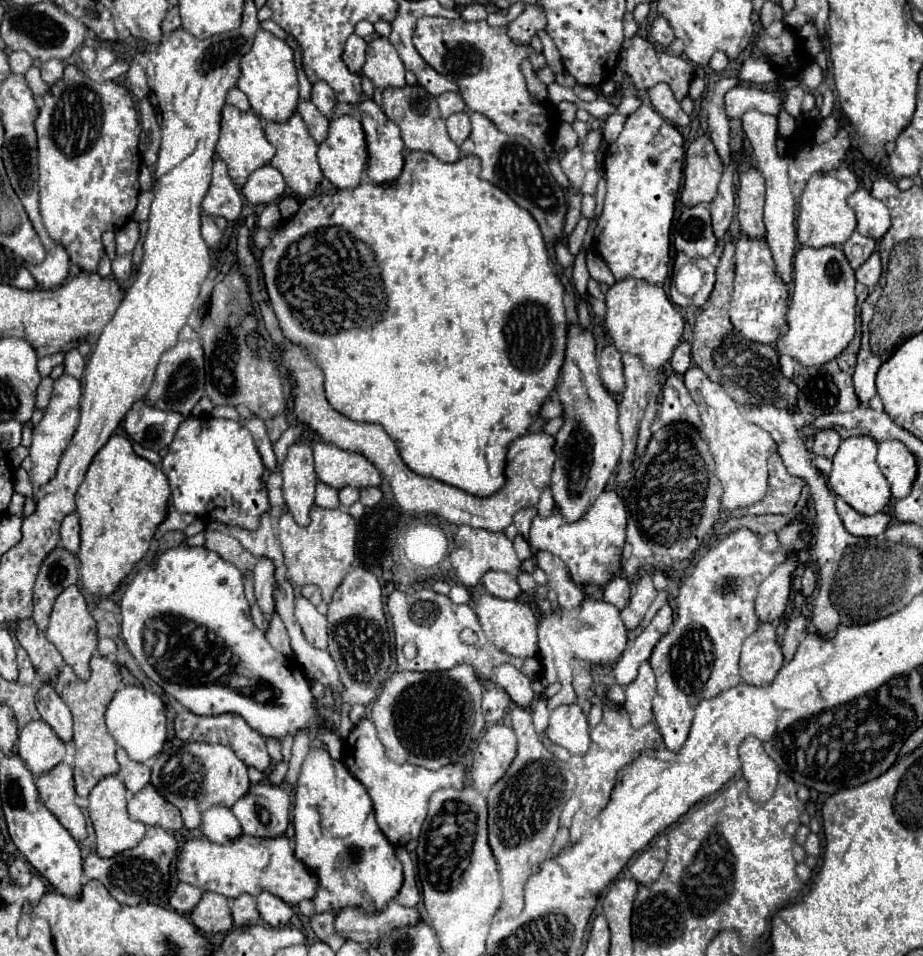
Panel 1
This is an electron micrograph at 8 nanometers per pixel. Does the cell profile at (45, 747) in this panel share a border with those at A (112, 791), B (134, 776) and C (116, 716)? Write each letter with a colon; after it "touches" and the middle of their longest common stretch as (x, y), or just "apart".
A: apart
B: apart
C: apart

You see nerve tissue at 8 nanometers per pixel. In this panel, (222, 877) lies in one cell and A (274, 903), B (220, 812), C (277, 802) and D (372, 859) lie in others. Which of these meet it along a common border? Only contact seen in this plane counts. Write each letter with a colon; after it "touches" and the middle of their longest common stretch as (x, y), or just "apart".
A: touches (277, 896)
B: touches (219, 843)
C: touches (262, 837)
D: touches (308, 867)

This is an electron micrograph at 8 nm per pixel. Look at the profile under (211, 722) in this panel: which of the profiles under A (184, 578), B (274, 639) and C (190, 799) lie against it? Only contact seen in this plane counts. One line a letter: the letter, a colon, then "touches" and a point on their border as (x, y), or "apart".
A: touches (225, 713)
B: apart
C: touches (224, 745)

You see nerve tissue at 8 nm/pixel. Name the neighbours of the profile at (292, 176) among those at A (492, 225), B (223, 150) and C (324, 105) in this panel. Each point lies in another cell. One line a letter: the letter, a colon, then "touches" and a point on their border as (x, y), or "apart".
A: touches (310, 196)
B: touches (270, 143)
C: apart

